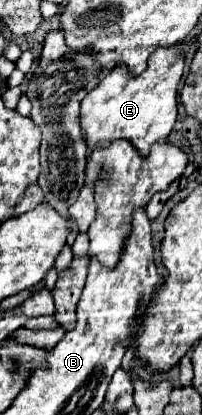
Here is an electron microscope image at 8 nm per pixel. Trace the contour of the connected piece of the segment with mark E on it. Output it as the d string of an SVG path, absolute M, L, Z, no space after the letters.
M173 45L173 47L159 47L157 51L151 53L149 57L149 65L147 69L137 75L137 77L129 77L129 73L121 67L115 67L113 71L109 71L101 83L87 93L87 97L81 101L81 129L83 129L83 139L87 143L87 149L93 151L97 147L107 147L111 141L115 139L125 139L129 141L135 149L139 149L141 157L149 155L149 149L153 143L165 141L175 125L177 119L177 89L179 89L179 81L183 75L183 55L181 55L181 47Z

